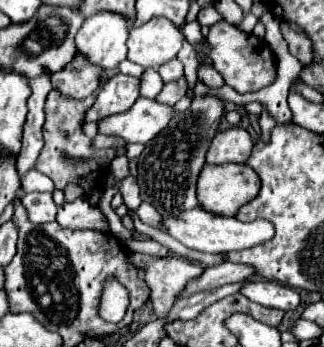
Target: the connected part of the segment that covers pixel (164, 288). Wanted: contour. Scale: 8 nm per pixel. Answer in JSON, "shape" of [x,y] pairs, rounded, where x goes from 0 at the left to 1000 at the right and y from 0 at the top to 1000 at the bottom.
{"shape":[[[414,729],[401,735],[401,752],[426,769],[444,769],[451,816],[463,827],[463,867],[475,879],[475,902],[488,919],[506,919],[525,902],[537,862],[574,833],[574,821],[623,793],[617,764],[599,764],[580,746],[531,735],[488,746]]]}

